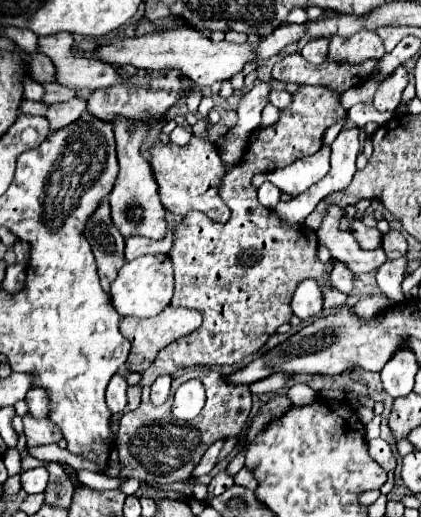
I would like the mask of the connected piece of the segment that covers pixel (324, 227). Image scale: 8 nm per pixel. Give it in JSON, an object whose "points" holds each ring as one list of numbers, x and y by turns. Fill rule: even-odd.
{"points":[[328,205,322,225,318,227,318,243,326,247,334,259,346,263,356,275,376,271,382,263,388,261,384,249,364,251,350,231,340,231,342,209,338,205]]}

